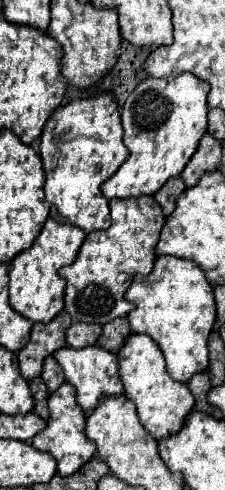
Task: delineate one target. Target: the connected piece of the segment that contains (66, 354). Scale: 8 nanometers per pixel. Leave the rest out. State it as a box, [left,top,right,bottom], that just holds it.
[54,346,124,412]

